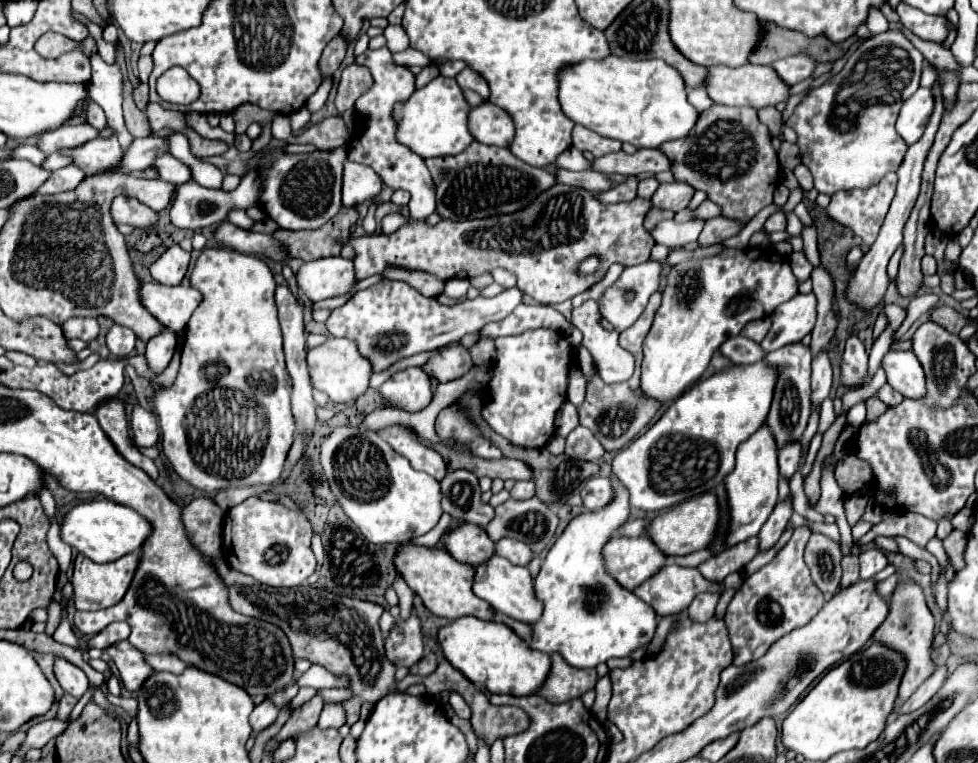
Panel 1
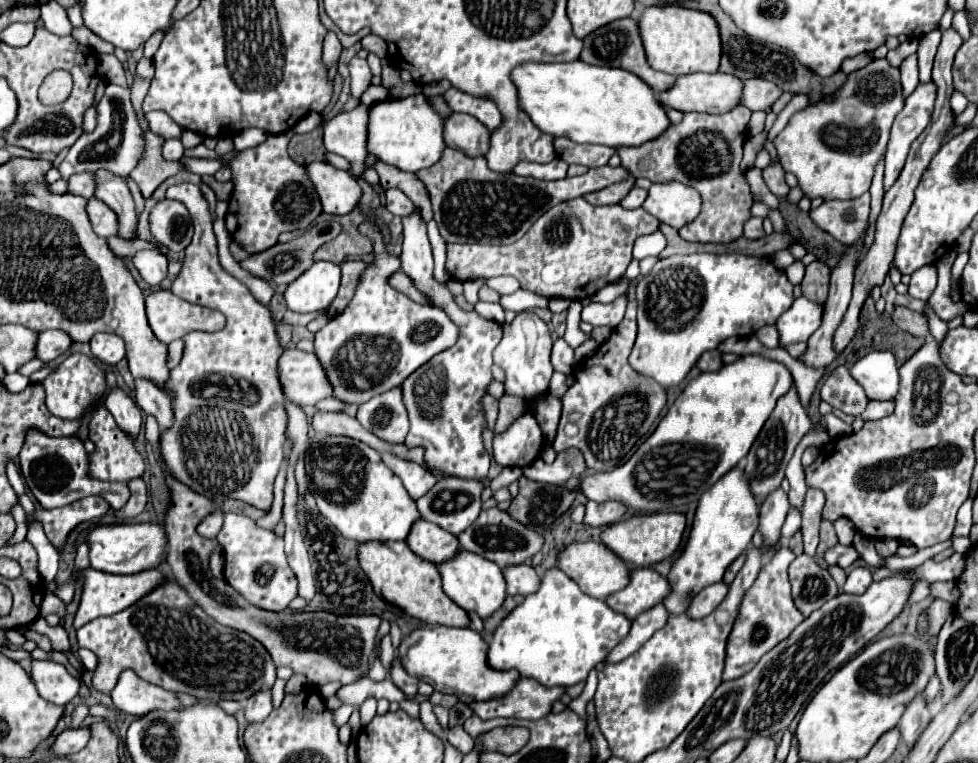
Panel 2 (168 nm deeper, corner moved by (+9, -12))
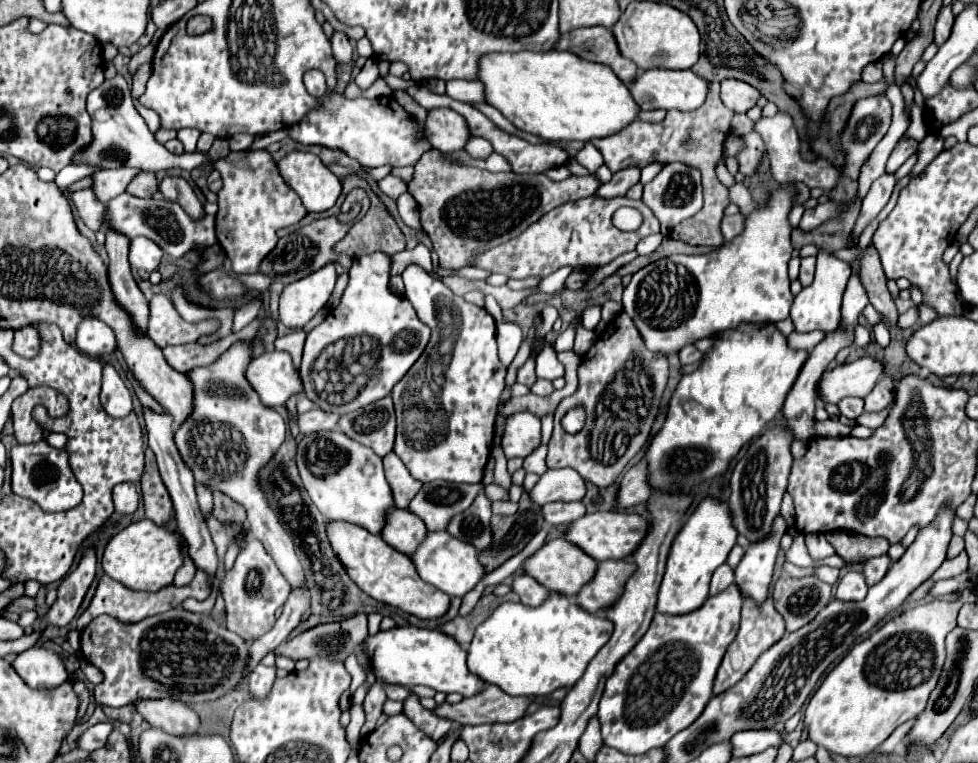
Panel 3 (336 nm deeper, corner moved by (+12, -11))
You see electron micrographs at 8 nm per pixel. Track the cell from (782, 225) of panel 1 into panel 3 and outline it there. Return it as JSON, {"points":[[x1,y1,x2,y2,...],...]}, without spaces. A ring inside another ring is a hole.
{"points":[[743,213,725,217,721,223,721,231,723,231,725,241,733,241,737,235,741,235,743,229,745,229,745,215]]}

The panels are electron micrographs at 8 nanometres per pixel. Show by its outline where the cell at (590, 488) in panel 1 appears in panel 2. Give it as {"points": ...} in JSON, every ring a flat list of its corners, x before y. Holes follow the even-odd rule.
{"points":[[612,500,612,502,586,502,586,516,584,522,588,526,608,526,614,524,618,520,624,518,624,514,628,512,628,506,620,500]]}

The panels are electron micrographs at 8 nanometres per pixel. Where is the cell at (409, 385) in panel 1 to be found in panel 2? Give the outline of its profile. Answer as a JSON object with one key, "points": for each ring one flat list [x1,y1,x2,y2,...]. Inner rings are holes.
{"points":[[400,388,374,396,358,408,356,420,376,438,388,444,402,444,408,434,408,414,400,402]]}

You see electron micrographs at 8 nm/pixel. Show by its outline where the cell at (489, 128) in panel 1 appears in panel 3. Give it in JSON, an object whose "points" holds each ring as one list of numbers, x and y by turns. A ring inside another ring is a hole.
{"points":[[431,109,425,121,425,137,429,143,443,151,453,153,465,149,465,143,469,143,469,125,461,115,457,115,451,109]]}

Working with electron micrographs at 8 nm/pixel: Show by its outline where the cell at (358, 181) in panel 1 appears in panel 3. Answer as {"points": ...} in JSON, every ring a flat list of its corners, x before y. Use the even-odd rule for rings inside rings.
{"points":[[289,153,279,161,279,171,311,213,331,209,341,195,341,179,313,153]]}

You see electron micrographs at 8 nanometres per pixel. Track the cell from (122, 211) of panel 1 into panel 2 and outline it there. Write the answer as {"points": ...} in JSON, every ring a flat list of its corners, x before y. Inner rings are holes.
{"points":[[90,198,86,204,86,212,92,224,92,230,102,236,116,236,116,214,98,198]]}

